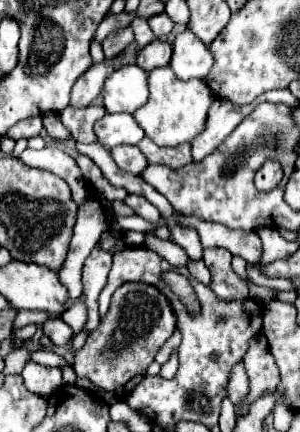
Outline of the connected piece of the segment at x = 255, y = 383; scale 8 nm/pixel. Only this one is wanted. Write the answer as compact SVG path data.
M260 334L258 338L254 338L250 342L250 350L244 356L244 362L246 362L246 374L250 378L250 394L244 400L244 404L240 408L236 408L236 412L240 416L244 416L248 412L248 406L256 398L266 394L268 390L276 390L276 386L280 382L278 366L268 350L268 342L266 342L264 334Z

